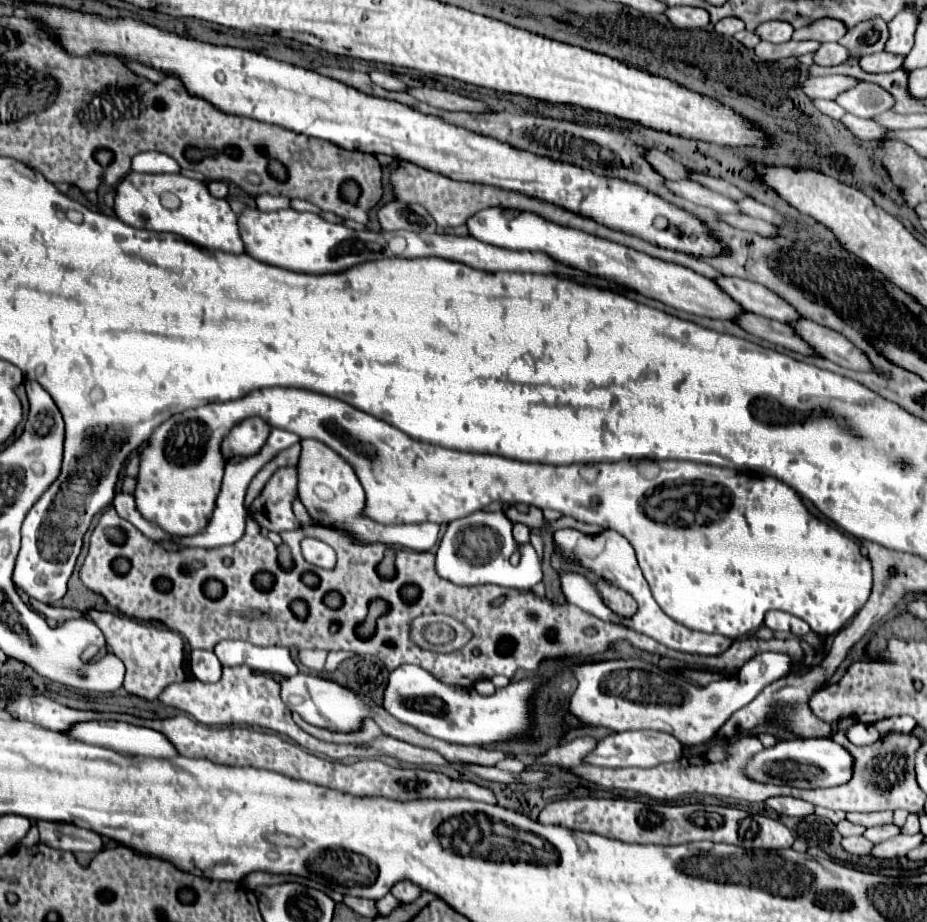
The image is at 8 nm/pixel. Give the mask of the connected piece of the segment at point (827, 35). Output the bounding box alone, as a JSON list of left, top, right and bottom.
[792,20,846,42]

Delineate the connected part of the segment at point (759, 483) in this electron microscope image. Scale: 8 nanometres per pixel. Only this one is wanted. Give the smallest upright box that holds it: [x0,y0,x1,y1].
[134,388,870,640]

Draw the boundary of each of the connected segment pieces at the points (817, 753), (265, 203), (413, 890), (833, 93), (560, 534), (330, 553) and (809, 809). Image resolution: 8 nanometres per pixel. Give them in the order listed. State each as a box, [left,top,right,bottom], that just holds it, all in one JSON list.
[[744,738,852,788],[256,194,290,212],[392,882,420,904],[802,76,858,100],[554,528,582,558],[301,538,336,568],[766,796,814,818]]

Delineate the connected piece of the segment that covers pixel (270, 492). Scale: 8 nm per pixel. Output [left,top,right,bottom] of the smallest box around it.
[250,466,300,534]

